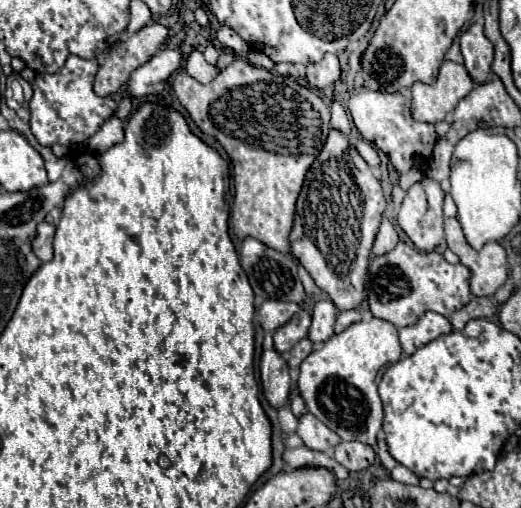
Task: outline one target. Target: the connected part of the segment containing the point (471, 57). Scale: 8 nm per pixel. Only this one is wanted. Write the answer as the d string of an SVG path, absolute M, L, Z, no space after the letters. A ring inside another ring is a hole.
M480 23L470 25L470 29L462 33L460 47L462 47L464 67L466 67L468 75L476 83L486 83L490 77L494 49L492 49L492 43L486 39Z

